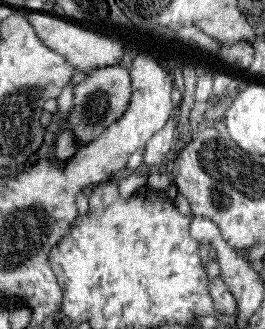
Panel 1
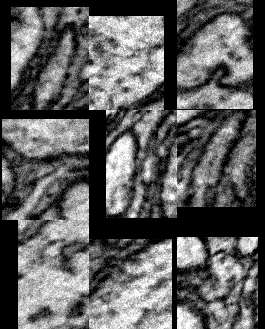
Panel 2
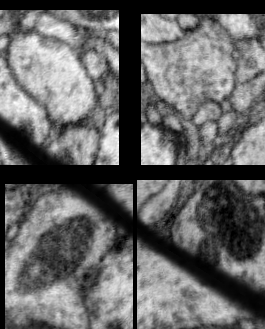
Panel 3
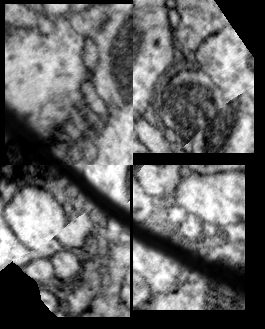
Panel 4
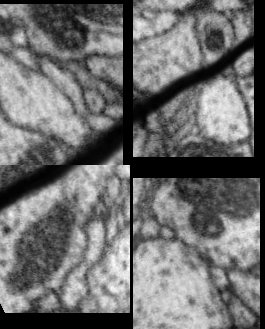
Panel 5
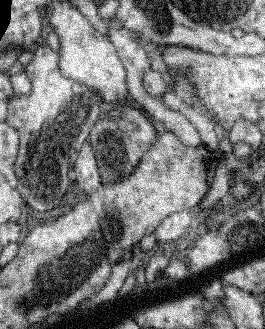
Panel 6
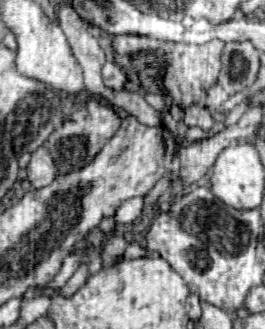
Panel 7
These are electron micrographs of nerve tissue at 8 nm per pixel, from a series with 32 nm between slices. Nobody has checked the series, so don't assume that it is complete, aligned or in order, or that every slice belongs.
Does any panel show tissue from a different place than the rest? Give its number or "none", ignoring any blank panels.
2

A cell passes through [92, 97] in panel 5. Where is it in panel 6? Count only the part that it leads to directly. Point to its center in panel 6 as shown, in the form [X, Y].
[154, 84]

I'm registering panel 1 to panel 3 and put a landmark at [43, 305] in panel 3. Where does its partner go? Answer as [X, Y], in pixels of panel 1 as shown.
[23, 282]

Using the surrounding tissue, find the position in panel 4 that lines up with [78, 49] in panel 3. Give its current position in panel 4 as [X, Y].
[211, 225]

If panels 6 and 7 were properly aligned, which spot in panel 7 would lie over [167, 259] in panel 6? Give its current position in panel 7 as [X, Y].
[128, 240]

